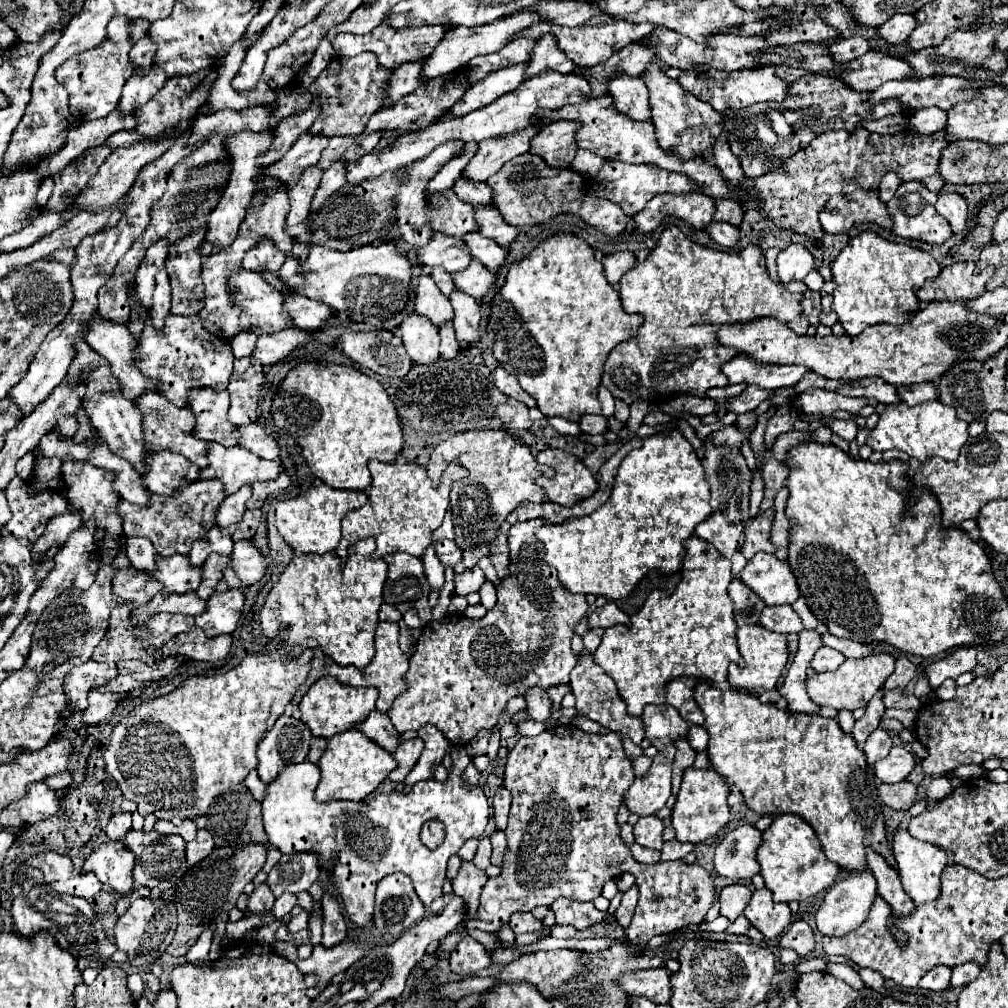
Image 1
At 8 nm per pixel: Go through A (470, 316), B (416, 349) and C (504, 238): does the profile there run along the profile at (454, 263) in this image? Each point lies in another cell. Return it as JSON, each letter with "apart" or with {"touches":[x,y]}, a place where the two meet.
{"A":"apart","B":"apart","C":"apart"}

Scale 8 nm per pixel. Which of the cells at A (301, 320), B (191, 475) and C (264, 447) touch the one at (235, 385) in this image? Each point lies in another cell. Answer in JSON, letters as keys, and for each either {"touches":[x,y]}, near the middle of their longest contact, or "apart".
{"A":"apart","B":"apart","C":{"touches":[248,423]}}

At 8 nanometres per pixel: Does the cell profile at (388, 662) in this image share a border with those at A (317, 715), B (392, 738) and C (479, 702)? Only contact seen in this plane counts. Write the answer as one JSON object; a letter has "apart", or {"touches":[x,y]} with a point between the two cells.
{"A":{"touches":[357,686]},"B":{"touches":[381,711]},"C":{"touches":[406,684]}}

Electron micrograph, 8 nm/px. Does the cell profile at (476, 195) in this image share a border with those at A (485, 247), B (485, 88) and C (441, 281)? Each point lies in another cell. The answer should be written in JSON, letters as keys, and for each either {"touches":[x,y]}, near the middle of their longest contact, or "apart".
{"A":"apart","B":"apart","C":"apart"}

